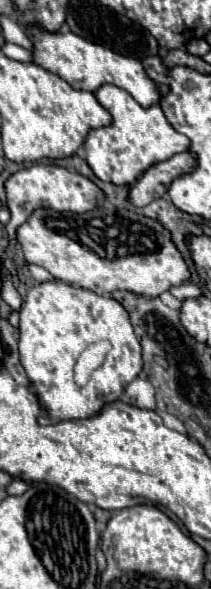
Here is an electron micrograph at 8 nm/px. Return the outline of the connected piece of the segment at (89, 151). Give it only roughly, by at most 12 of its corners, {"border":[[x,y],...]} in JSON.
{"border":[[115,85],[95,97],[113,117],[83,145],[101,181],[131,185],[189,149],[159,105]]}

